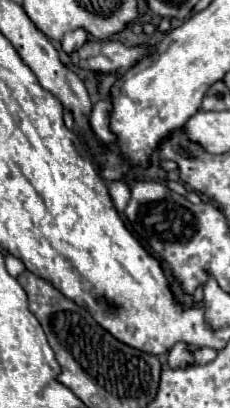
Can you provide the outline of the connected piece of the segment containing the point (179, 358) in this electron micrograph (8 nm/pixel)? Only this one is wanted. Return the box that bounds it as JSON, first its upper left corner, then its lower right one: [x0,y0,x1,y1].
[169,342,193,368]

